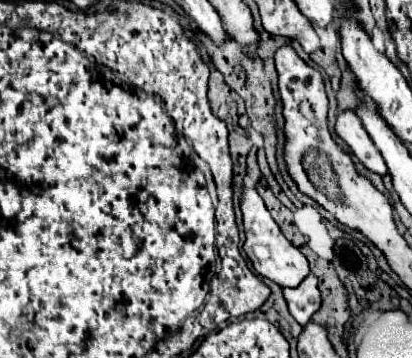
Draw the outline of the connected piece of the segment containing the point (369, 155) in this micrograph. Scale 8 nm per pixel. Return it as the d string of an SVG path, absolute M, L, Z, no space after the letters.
M339 111L335 121L335 133L349 145L353 155L369 169L379 175L387 173L387 167L383 163L383 157L379 151L375 151L375 145L371 145L371 139L367 131L361 125L361 119L353 111Z

